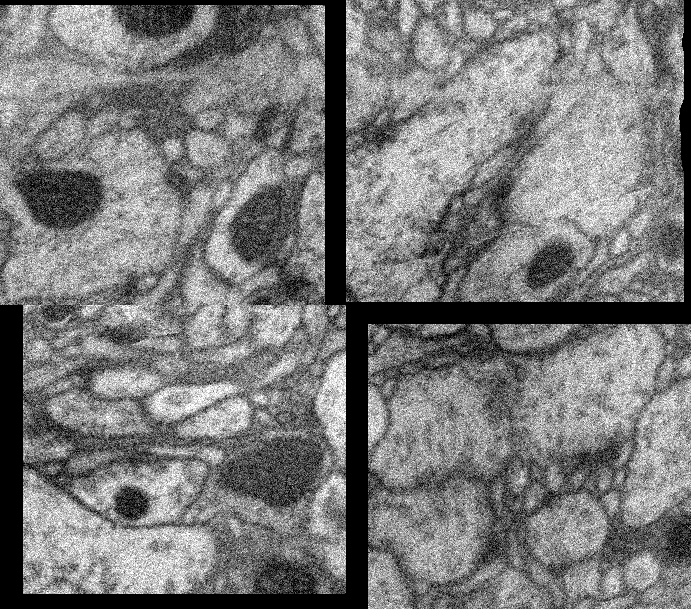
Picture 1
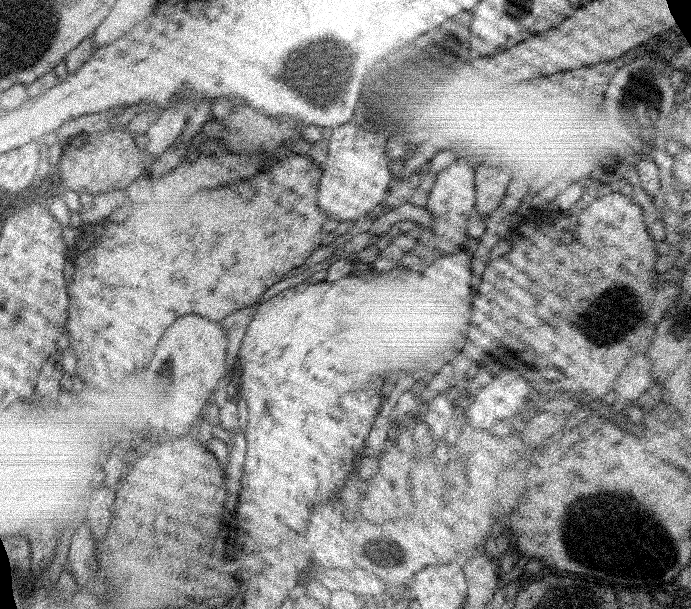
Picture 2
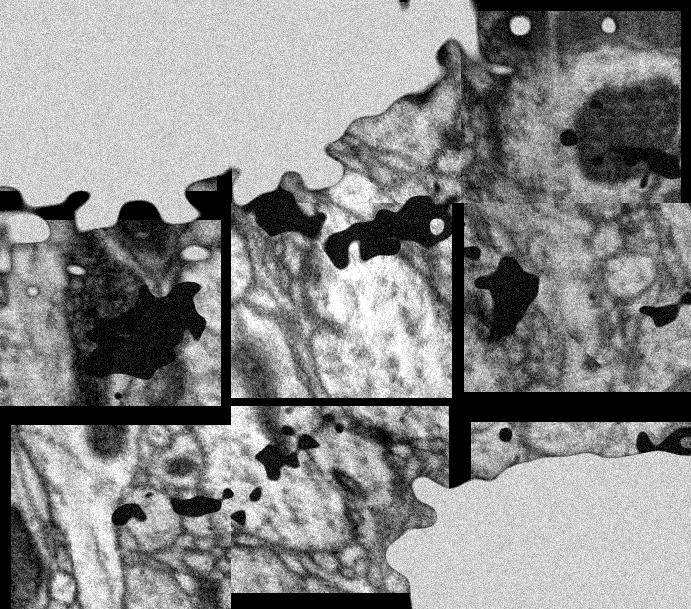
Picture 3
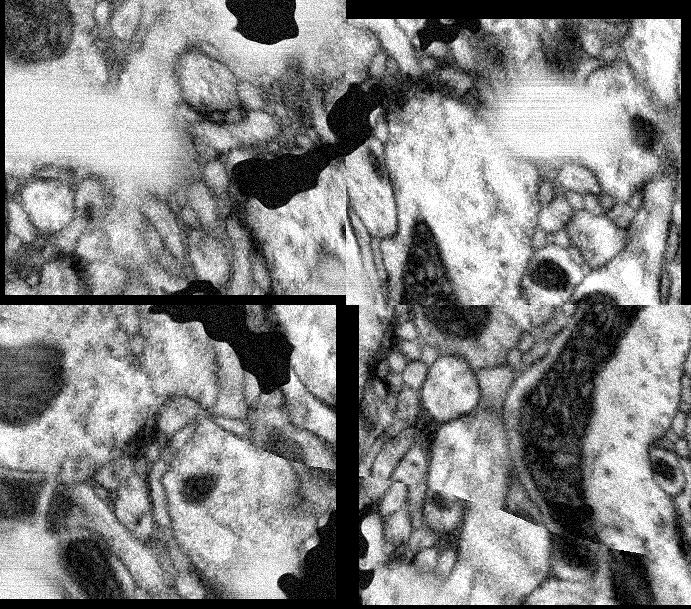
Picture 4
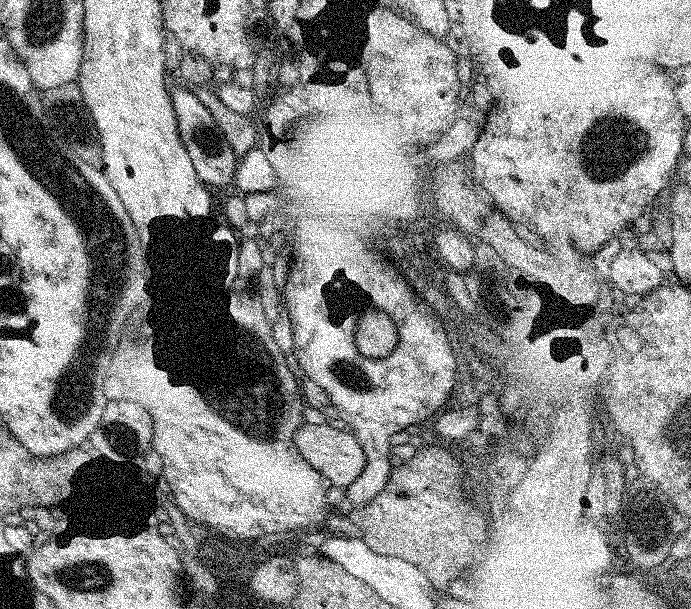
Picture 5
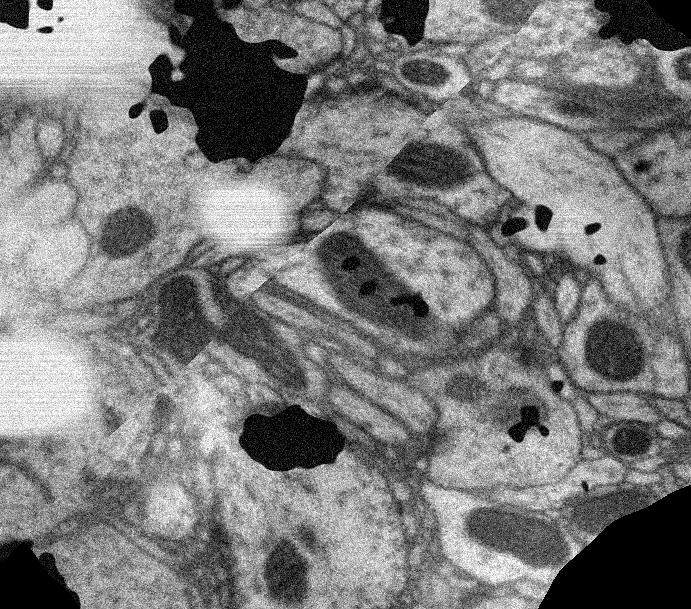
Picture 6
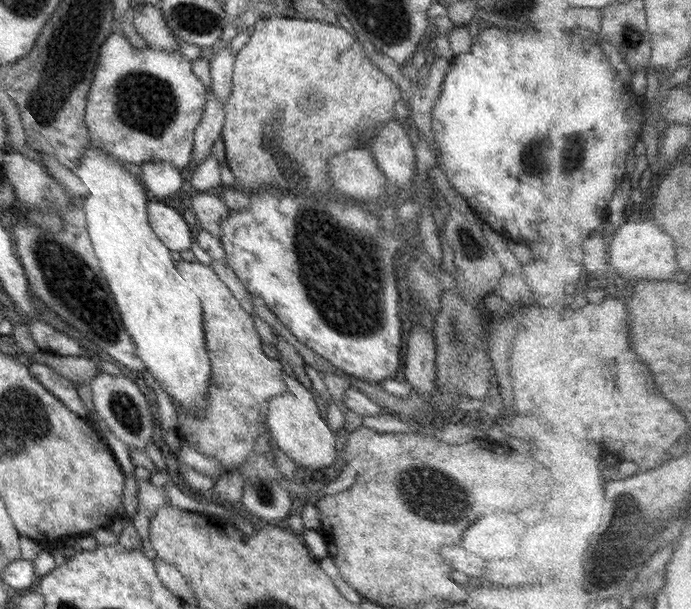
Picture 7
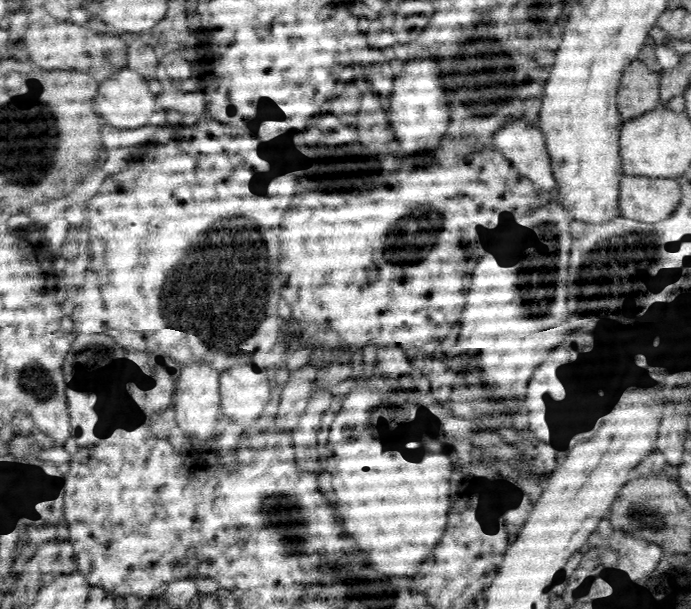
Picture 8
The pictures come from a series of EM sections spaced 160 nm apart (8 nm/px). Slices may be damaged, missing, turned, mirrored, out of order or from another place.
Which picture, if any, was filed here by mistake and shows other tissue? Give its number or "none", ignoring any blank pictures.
8

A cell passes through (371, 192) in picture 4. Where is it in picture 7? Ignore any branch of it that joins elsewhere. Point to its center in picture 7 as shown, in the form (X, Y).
(303, 432)

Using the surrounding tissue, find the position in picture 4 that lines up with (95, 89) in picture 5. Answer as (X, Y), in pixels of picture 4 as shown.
(537, 580)

